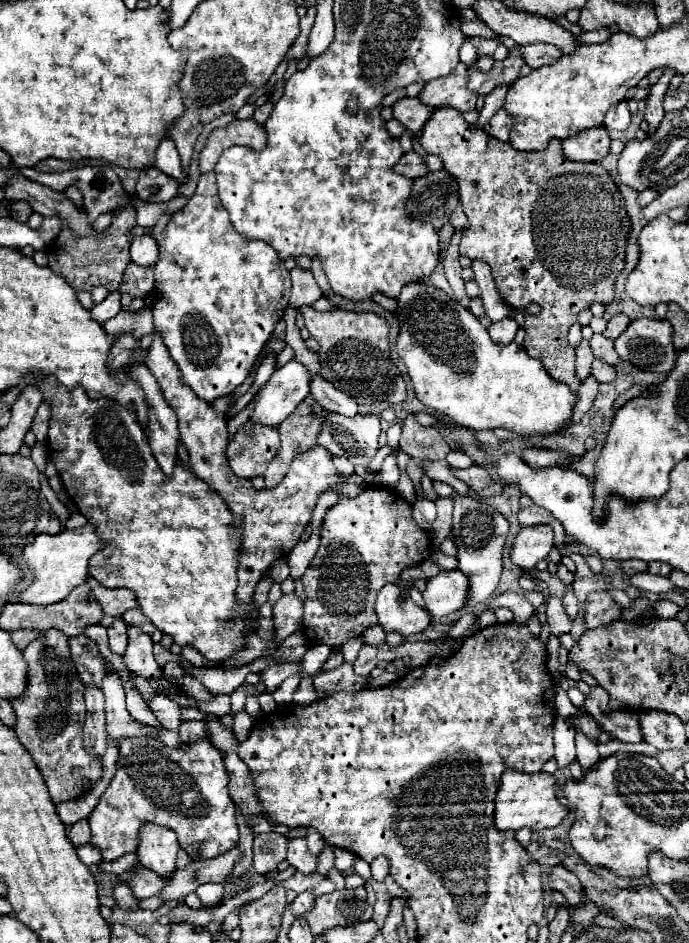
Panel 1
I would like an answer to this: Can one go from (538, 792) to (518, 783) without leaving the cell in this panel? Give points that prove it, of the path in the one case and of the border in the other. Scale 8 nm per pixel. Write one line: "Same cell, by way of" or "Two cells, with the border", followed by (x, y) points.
Same cell, by way of (528, 786)

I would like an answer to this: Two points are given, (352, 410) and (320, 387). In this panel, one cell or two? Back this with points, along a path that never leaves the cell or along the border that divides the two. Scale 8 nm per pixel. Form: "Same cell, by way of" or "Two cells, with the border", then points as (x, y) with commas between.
Same cell, by way of (327, 389)

